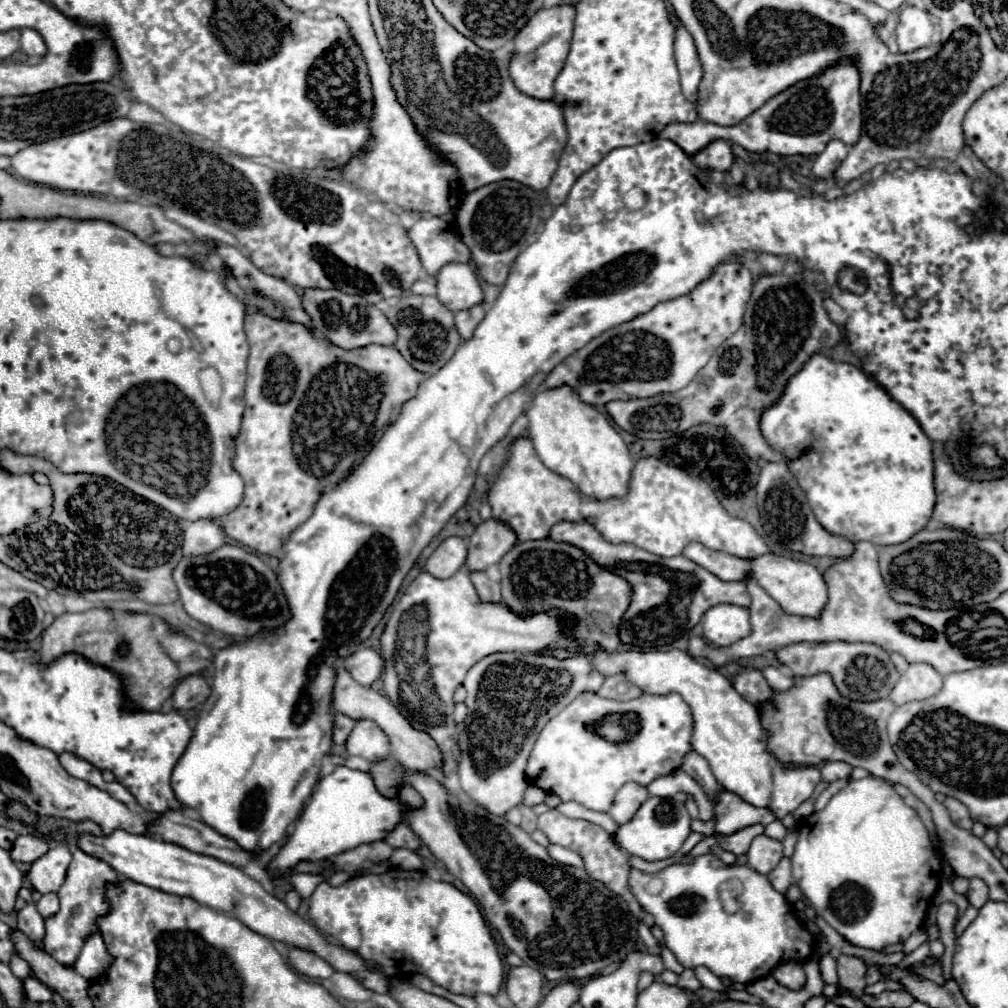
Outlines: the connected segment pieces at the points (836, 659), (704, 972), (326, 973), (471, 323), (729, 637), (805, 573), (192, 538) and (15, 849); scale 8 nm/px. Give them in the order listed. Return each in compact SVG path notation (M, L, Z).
M794 643L780 647L776 659L786 665L794 677L810 677L818 673L828 673L842 697L850 701L878 701L890 695L898 681L898 671L890 661L890 655L872 643Z
M699 966L694 969L696 977L702 984L702 986L719 992L724 992L731 990L731 988L726 987L723 983L721 978L714 975L708 968Z
M292 949L288 959L290 959L292 967L294 967L298 973L308 975L308 977L312 977L312 979L328 979L328 977L334 973L334 969L332 969L324 959L316 957L316 955L310 953L310 951Z
M478 303L470 309L464 309L464 311L458 311L456 313L456 329L460 331L460 337L466 341L468 337L472 337L476 325L484 319L486 315L486 305L484 303Z
M720 603L704 613L702 627L704 627L704 637L710 643L718 647L728 647L752 633L750 611L740 605Z
M766 553L764 557L752 559L752 577L786 613L802 617L818 617L827 603L827 587L822 581L822 575L808 561Z
M198 519L188 525L184 531L182 541L182 553L184 555L196 555L196 553L212 553L212 549L218 549L226 543L226 535L218 521L214 519Z
M28 833L28 835L20 835L14 841L10 855L14 861L32 863L32 861L36 861L36 857L42 857L46 851L48 851L48 843L42 837Z

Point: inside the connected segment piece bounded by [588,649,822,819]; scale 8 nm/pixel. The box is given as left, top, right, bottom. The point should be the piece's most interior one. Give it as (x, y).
(728, 733)

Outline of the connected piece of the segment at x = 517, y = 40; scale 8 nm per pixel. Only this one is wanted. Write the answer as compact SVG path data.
M556 5L548 9L538 9L530 21L514 37L514 55L510 59L510 77L514 85L534 99L552 99L552 83L560 73L572 39L576 7L574 5Z

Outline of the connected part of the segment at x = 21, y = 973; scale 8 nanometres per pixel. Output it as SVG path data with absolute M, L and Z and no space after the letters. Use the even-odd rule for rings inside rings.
M16 953L12 955L10 969L12 969L14 977L18 977L18 979L26 979L26 977L28 977L28 963L26 963L22 957L18 957Z

